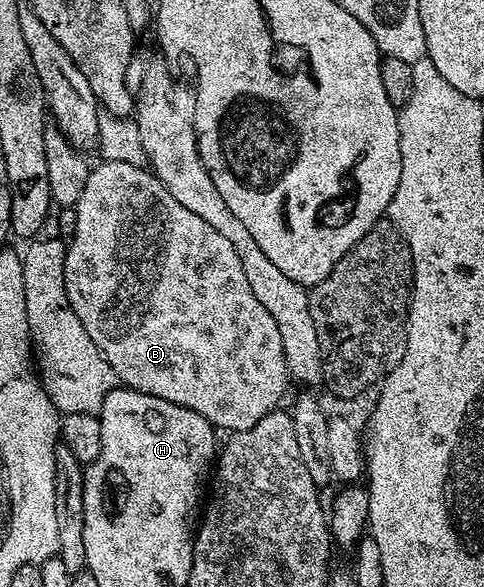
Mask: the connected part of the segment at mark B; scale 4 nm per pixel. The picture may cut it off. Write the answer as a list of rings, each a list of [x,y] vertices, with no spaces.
[[[105,159],[97,162],[89,170],[86,177],[86,187],[82,189],[82,197],[78,197],[76,220],[74,221],[74,237],[67,240],[64,253],[64,284],[68,307],[82,321],[82,329],[90,333],[90,341],[98,345],[100,352],[106,357],[110,369],[114,369],[117,380],[131,391],[141,391],[154,397],[162,397],[162,401],[170,401],[174,405],[182,405],[186,409],[194,409],[194,413],[202,413],[206,421],[224,433],[245,431],[262,417],[281,406],[280,398],[290,384],[290,376],[286,369],[286,357],[282,353],[282,337],[278,334],[278,325],[274,325],[274,317],[270,311],[254,297],[250,284],[246,282],[246,272],[242,270],[242,261],[238,261],[238,253],[234,253],[234,245],[222,237],[222,233],[214,233],[202,217],[190,213],[183,205],[178,205],[170,193],[152,174],[148,167],[125,165],[122,161]]]

